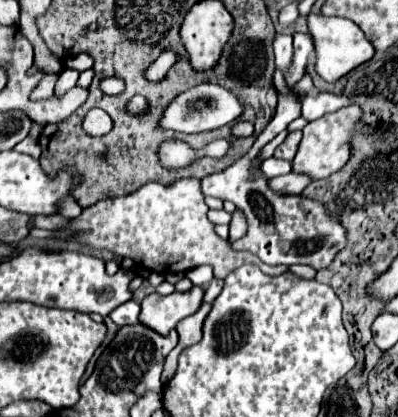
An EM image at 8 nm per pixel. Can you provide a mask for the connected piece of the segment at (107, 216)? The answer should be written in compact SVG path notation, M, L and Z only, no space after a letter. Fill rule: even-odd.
M179 179L171 185L147 183L143 189L129 193L127 197L109 197L81 211L79 217L59 233L71 233L69 237L57 235L63 243L83 243L93 249L109 249L119 259L133 259L135 265L155 271L161 275L183 273L199 265L211 265L217 279L225 279L231 271L245 263L259 265L267 275L281 275L287 271L285 265L269 267L259 261L253 253L233 251L229 241L217 237L211 221L207 221L209 207L203 201L199 179Z

